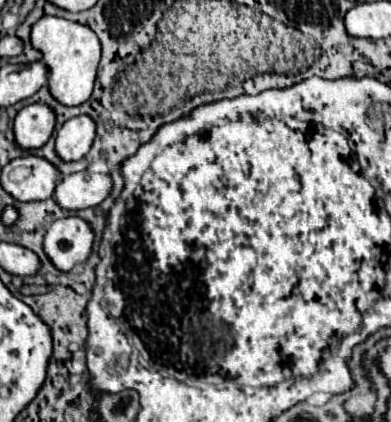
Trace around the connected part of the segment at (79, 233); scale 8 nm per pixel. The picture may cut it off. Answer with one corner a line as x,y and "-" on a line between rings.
58,219
44,235
44,253
58,271
68,273
74,269
74,265
84,263
88,259
92,239
94,233
92,229
88,229
88,223
84,219

